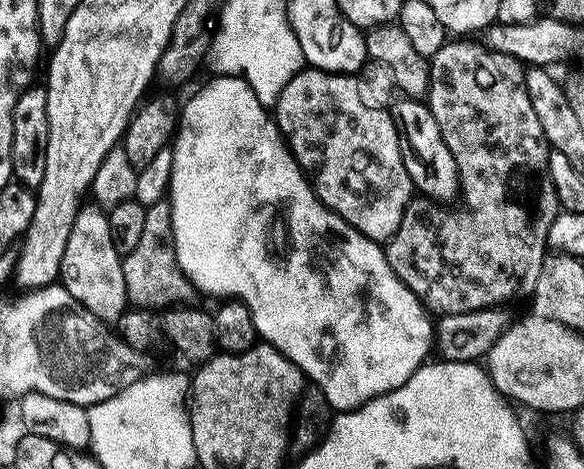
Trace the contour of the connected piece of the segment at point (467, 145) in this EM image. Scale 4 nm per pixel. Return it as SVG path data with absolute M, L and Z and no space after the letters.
M449 40L446 41L443 48L439 48L439 52L433 54L429 64L429 92L427 95L427 105L431 116L435 116L435 124L439 124L439 132L443 136L447 148L451 148L451 156L455 156L460 189L464 193L466 190L467 193L473 194L473 211L470 214L452 214L451 211L444 210L441 207L444 205L438 204L432 198L414 197L403 212L403 220L399 224L399 228L383 246L387 256L387 264L391 264L395 276L399 276L399 280L403 280L405 287L419 299L421 305L433 316L492 310L504 307L509 304L505 302L511 301L512 298L521 298L524 294L525 297L532 295L535 284L539 280L539 272L547 257L551 224L555 224L559 213L555 184L551 184L551 176L549 175L549 151L551 147L544 136L539 116L535 116L532 100L528 98L528 90L525 87L526 67L521 60L513 58L511 55L492 50L481 42L479 44L473 41L477 40Z

